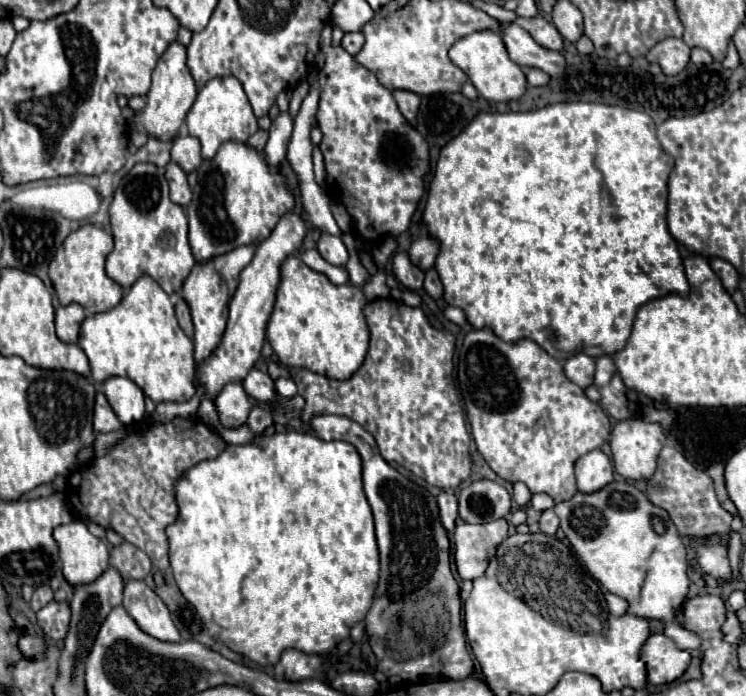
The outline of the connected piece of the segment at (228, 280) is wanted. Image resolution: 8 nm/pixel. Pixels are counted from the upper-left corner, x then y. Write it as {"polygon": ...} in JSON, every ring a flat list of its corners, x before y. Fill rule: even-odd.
{"polygon":[[241,245,235,251,229,251,225,255,215,257,213,261,207,263,197,263,193,267,193,271,189,273,189,277,183,283,181,289,181,297,189,303,191,307,191,315,193,315,193,323,195,323,195,335,193,335,193,343,195,343,195,361,203,363,221,343,225,325,227,325,227,315,225,309,237,289,239,283,239,273,243,271,243,267,247,267,253,259,255,253,255,245]]}

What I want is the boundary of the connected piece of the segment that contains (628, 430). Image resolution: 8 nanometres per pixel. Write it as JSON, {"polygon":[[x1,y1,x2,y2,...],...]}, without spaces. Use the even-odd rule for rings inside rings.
{"polygon":[[625,419,619,421,613,431,611,431,611,453,613,453,613,463,615,463,615,471,619,475,623,475,625,479,651,479,651,475,655,473,655,465,657,465,657,457,659,451,665,445,665,433,661,429,659,423,647,423,643,419]]}

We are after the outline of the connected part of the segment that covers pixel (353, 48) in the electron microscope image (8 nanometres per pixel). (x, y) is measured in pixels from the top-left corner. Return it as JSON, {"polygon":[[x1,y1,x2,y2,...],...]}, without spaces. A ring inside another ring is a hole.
{"polygon":[[345,33,343,35,343,41,341,41,341,47,349,53,349,55,357,55,363,47,365,39,363,39,363,33]]}

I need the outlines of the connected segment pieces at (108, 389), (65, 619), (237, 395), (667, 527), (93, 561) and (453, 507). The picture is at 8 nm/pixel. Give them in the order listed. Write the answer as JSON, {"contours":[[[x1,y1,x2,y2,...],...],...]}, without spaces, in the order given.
{"contours":[[[109,377,103,381,103,393,121,423,131,425,145,417,145,395,127,377]],[[51,601,37,613,39,627,43,629,45,637,53,641,65,639,69,631,69,619,71,619,69,601]],[[231,381,217,397,219,419,225,427,241,427,251,411,251,397,247,395,243,381]],[[611,481,595,493,575,493,569,501,555,505,555,513,561,519,561,529,573,545,577,557,589,569,589,573,601,583,601,587,613,595,623,597,629,603,629,613,645,619,673,621,677,607,687,599,687,549,669,513,653,505,643,491,631,483]],[[79,519,59,525,53,531,59,543,61,571,69,585,93,583,109,567,109,551,101,539,89,533,87,525]],[[441,491,437,495,437,503,439,503,439,513,441,513,443,527,449,533,453,533,455,521,457,521,457,497,451,491]]]}

